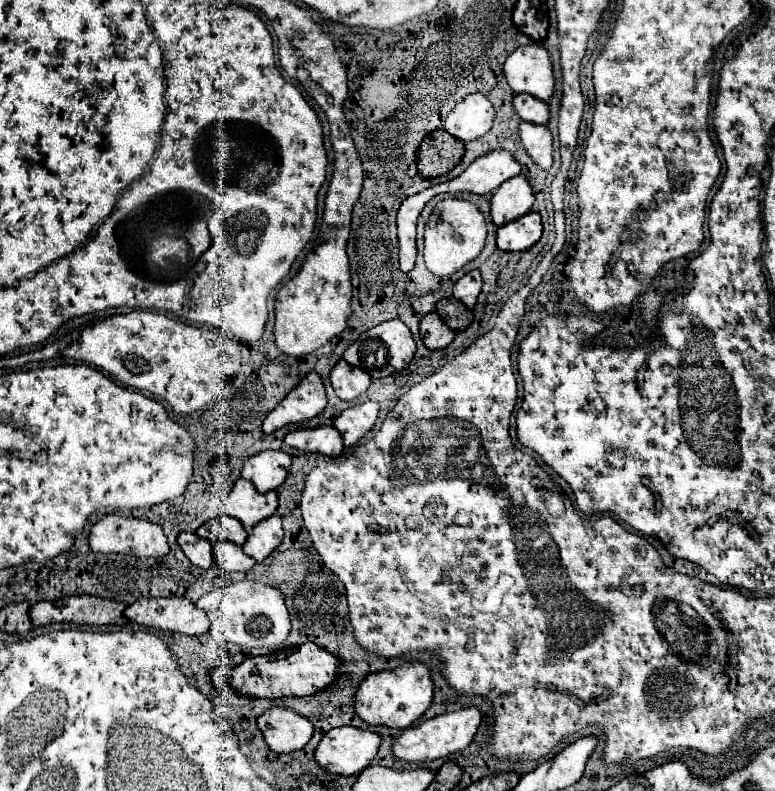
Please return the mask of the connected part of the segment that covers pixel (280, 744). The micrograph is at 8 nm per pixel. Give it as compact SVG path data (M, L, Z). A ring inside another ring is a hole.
M277 706L269 708L257 718L257 728L261 730L269 750L277 754L301 750L313 736L313 726L307 718Z

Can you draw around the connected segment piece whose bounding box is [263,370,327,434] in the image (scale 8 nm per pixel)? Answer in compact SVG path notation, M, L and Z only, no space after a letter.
M311 370L287 396L277 404L275 410L263 420L263 432L271 434L273 430L285 426L285 424L295 424L301 420L309 420L317 416L327 404L325 398L325 388L321 382L321 376Z

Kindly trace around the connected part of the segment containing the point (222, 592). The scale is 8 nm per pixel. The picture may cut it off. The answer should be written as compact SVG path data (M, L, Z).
M233 582L225 588L213 590L199 598L195 602L197 608L205 610L211 628L209 634L219 640L219 642L231 642L241 648L253 650L253 648L275 648L279 646L289 630L291 630L291 620L289 612L283 600L283 594L277 588L265 586L261 582Z

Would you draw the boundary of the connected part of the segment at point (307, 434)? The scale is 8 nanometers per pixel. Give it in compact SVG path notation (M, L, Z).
M333 426L289 432L285 436L285 444L303 452L321 452L331 458L337 458L343 452L343 438Z

